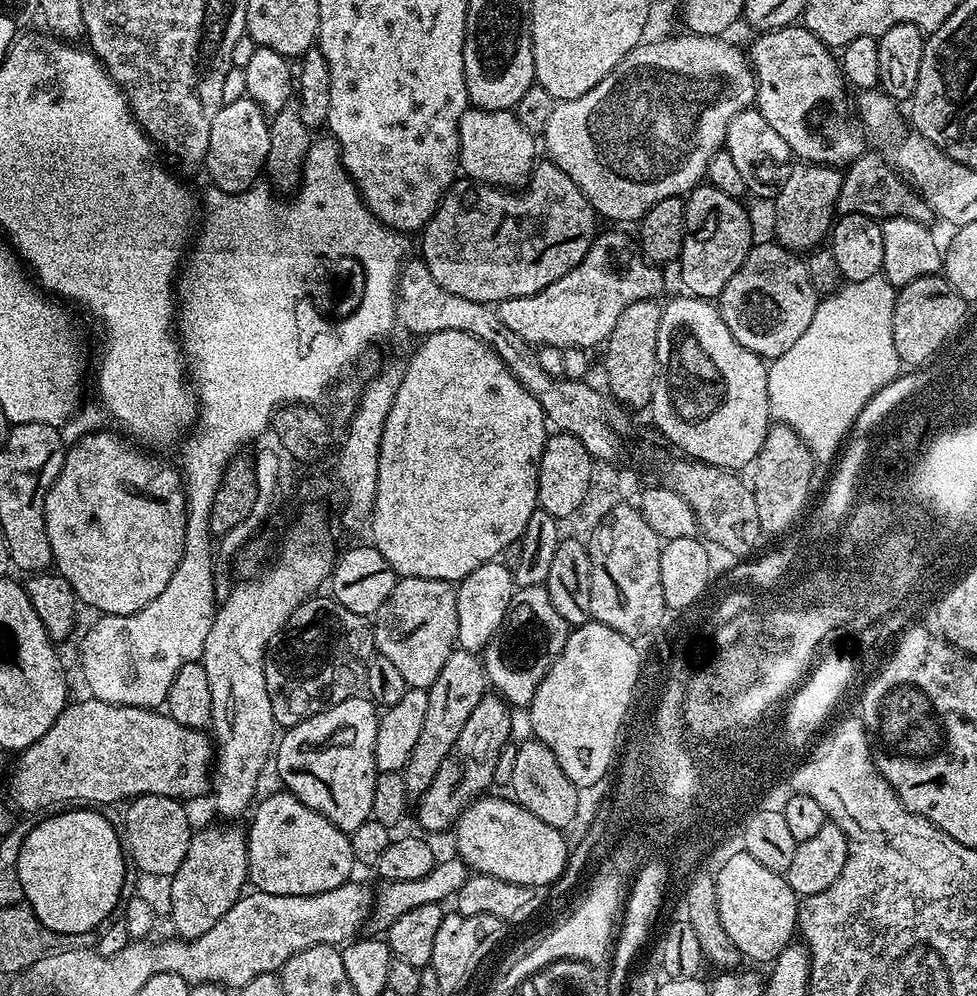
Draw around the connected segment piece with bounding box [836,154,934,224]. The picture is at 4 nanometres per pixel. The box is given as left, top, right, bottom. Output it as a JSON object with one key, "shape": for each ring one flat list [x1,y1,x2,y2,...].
{"shape":[[865,154,856,161,854,165,856,176,845,175,842,190,838,194,838,202,836,203,837,213,849,212,884,220,901,216,928,224,933,219,934,213,931,206,920,197,920,193,915,191,912,185,899,175,887,160,883,158,871,160,870,156]]}

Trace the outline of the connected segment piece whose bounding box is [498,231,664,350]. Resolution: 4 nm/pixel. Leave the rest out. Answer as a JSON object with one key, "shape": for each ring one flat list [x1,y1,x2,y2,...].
{"shape":[[601,231,592,241,590,250,570,274,558,278,546,290,533,296,523,296,513,300,503,300,498,306,502,322,522,334,526,342,533,346,549,348,582,348,603,345,618,314,630,306,630,302,655,300,664,288,664,276,659,267,644,259,637,245,624,232]]}

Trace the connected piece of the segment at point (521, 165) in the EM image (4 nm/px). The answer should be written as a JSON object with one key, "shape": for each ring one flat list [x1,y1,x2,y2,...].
{"shape":[[471,106,460,119,460,168,465,177,505,190,516,190,527,184,537,163,537,137,522,122,515,111,495,112]]}

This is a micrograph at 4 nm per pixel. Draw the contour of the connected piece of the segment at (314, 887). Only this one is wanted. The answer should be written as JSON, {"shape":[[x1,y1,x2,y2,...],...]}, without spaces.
{"shape":[[279,791,261,799,251,813,252,825,246,828,248,884,266,894,309,896,349,883,354,869,349,833,338,830,334,822,322,818,318,810,310,810,291,792]]}

